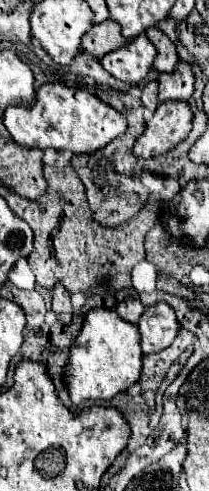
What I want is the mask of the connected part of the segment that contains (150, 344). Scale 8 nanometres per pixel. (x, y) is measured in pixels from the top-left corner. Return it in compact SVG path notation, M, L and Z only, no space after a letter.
M158 301L156 305L148 307L142 313L138 329L140 329L142 353L156 353L174 343L180 323L176 319L174 309L166 301Z

